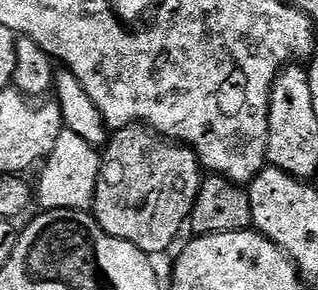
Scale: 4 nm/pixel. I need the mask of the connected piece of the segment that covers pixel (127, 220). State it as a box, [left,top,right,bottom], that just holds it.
[93,125,203,253]

